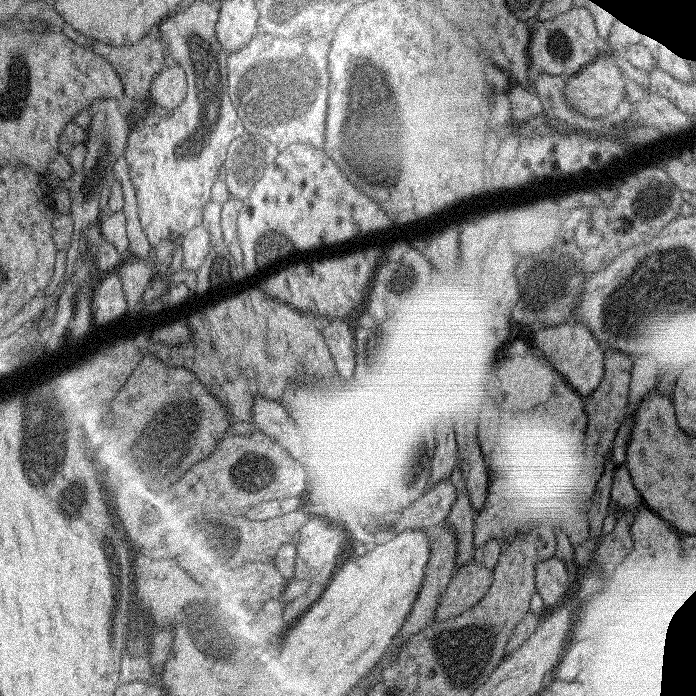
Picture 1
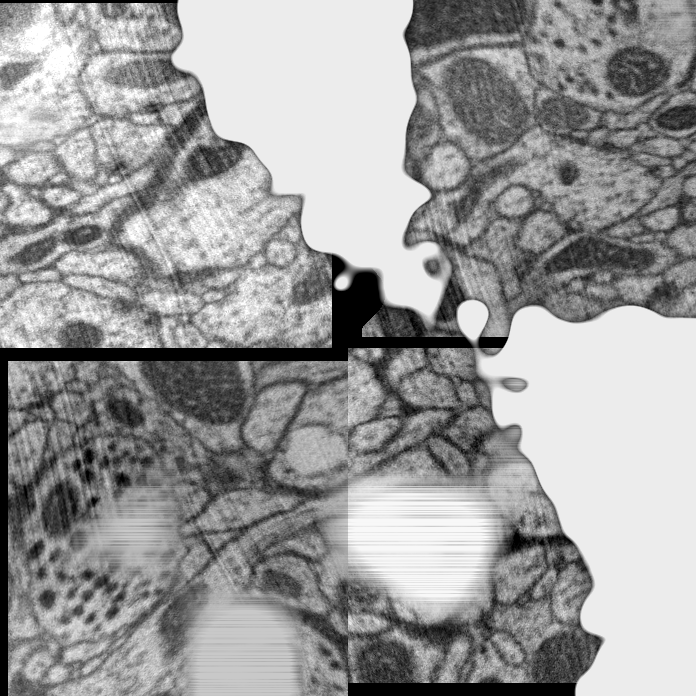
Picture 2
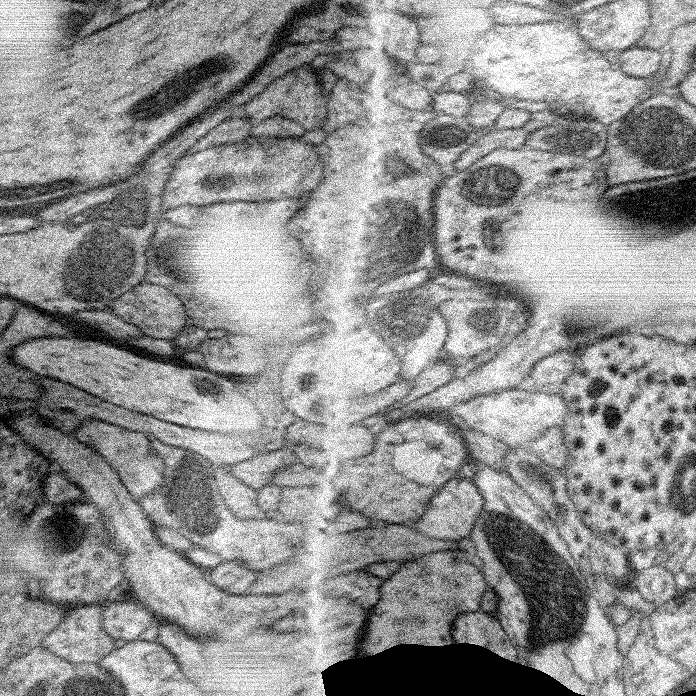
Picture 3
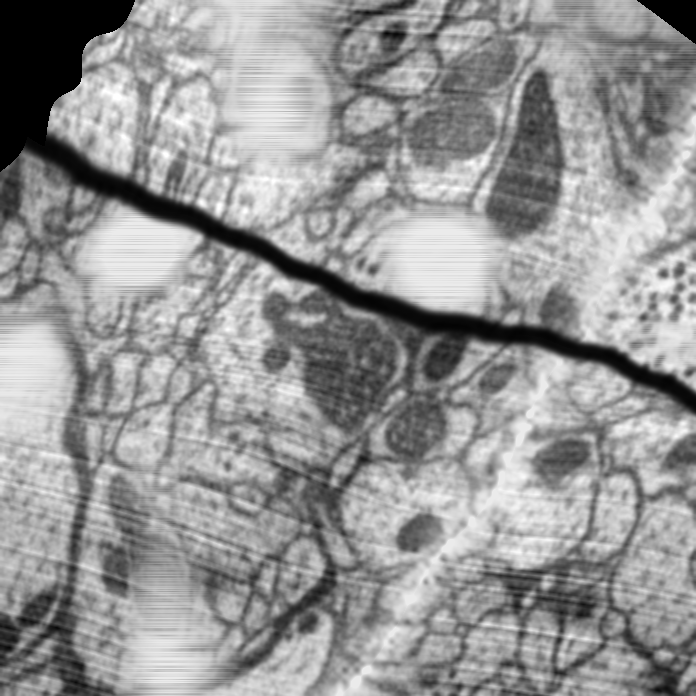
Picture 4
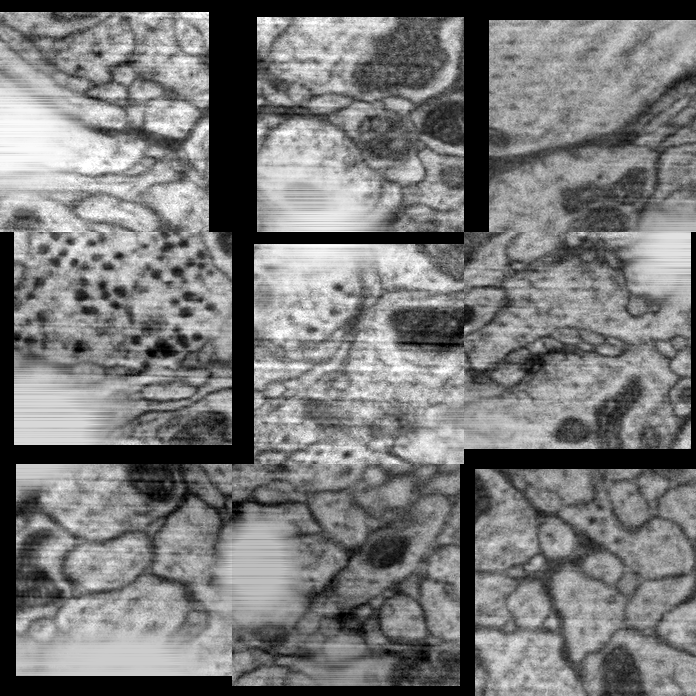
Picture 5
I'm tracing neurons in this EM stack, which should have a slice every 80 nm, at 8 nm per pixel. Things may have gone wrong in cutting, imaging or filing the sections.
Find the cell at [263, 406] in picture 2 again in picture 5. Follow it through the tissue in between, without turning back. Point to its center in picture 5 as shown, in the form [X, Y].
[101, 567]

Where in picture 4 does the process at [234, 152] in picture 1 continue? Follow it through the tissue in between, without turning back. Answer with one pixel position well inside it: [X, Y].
[390, 211]

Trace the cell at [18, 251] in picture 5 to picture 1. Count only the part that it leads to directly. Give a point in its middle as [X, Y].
[496, 295]

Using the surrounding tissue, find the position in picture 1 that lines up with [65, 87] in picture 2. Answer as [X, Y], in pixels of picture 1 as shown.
[192, 363]

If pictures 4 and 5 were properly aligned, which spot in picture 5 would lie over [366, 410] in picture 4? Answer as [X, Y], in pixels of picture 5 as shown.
[375, 94]

